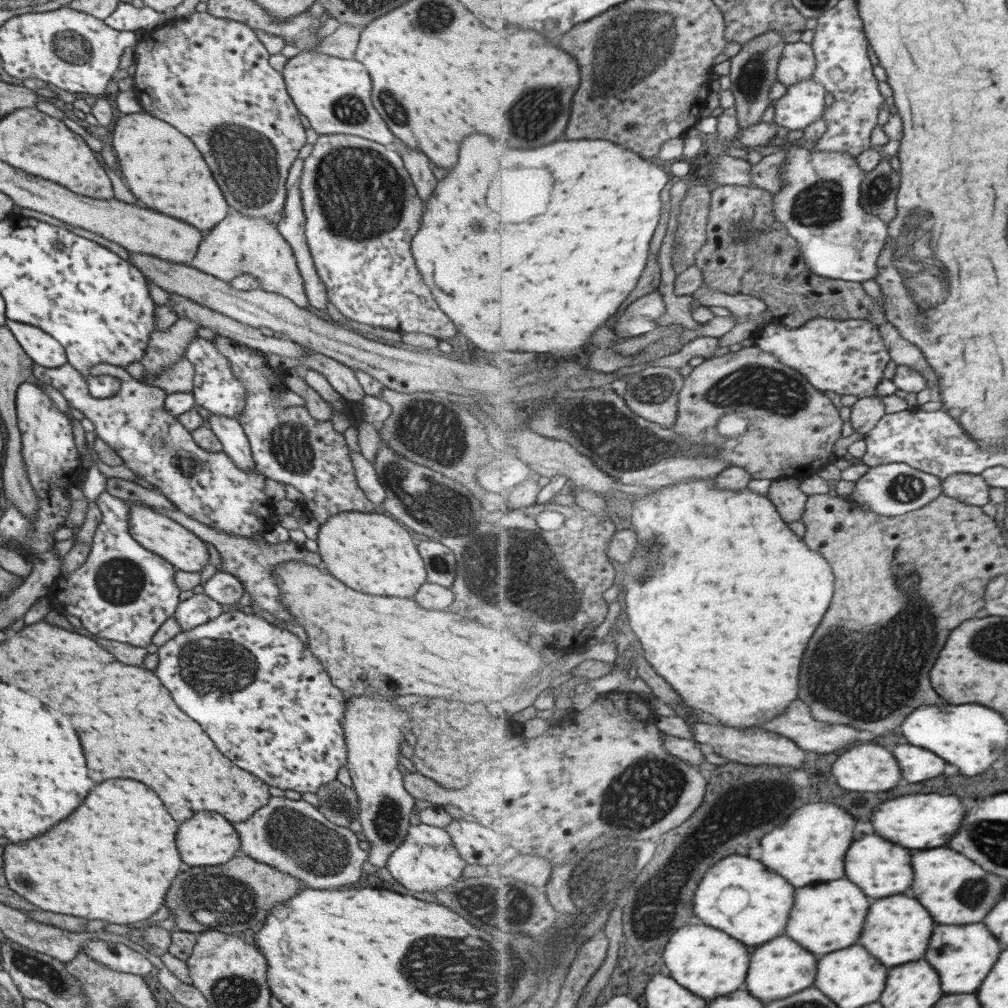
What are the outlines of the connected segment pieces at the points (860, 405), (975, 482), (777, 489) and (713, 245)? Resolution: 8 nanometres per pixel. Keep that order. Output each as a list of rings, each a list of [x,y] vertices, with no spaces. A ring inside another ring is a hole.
[[[879,395],[860,398],[851,407],[851,428],[853,433],[867,436],[886,415],[886,406]]]
[[[957,473],[942,481],[944,494],[969,503],[972,506],[986,506],[991,503],[989,484],[980,474]]]
[[[788,477],[772,480],[767,495],[776,503],[777,511],[785,523],[803,520],[810,496],[799,488],[795,479]]]
[[[721,185],[712,190],[708,218],[708,241],[697,253],[696,266],[708,286],[733,295],[750,294],[764,299],[773,313],[771,322],[788,327],[805,326],[814,318],[838,318],[839,320],[866,319],[875,308],[875,300],[861,282],[849,282],[815,274],[805,260],[800,242],[777,218],[774,210],[774,194],[757,186]]]

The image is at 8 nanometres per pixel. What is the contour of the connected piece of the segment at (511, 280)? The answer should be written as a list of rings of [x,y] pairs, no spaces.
[[[471,134],[471,136],[465,136],[461,140],[461,154],[459,154],[459,160],[457,164],[447,172],[447,176],[443,180],[437,182],[437,186],[433,188],[431,196],[425,200],[425,210],[421,214],[421,224],[419,224],[419,230],[417,234],[411,238],[410,251],[415,263],[415,268],[420,274],[423,284],[428,286],[431,290],[437,306],[447,314],[447,318],[453,322],[453,326],[457,328],[457,332],[465,334],[477,348],[485,350],[485,352],[555,352],[555,354],[561,354],[561,356],[568,357],[569,354],[577,354],[581,352],[581,348],[589,342],[591,334],[597,332],[597,328],[609,318],[613,316],[621,304],[629,298],[629,294],[635,290],[643,270],[647,268],[647,260],[649,260],[649,250],[651,250],[651,240],[655,236],[655,230],[661,222],[661,192],[663,188],[667,186],[667,182],[670,182],[670,174],[667,174],[663,168],[659,168],[659,162],[656,160],[645,159],[639,153],[632,151],[631,149],[618,145],[617,143],[608,140],[565,140],[565,142],[555,142],[555,144],[549,144],[549,146],[541,146],[537,150],[513,150],[507,146],[507,140],[505,140],[505,146],[499,146],[497,140],[485,136],[485,134]]]

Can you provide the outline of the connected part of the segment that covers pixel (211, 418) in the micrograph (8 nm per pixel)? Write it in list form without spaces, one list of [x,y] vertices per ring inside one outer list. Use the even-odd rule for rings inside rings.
[[[209,413],[205,425],[214,432],[221,443],[221,451],[232,458],[237,468],[242,471],[255,469],[247,437],[236,418]]]

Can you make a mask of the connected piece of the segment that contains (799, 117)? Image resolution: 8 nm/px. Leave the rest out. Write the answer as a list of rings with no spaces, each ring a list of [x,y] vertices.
[[[815,79],[802,80],[797,84],[789,85],[787,88],[787,95],[777,100],[775,104],[775,115],[773,120],[777,121],[780,126],[785,126],[789,130],[805,130],[808,126],[817,122],[824,116],[827,104],[825,104],[825,96],[829,91],[825,86],[819,84]]]

